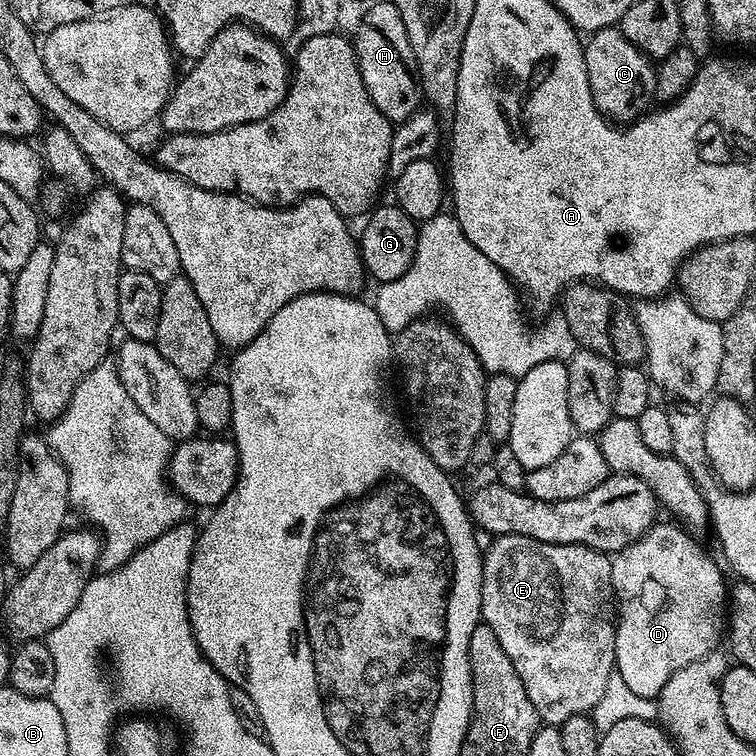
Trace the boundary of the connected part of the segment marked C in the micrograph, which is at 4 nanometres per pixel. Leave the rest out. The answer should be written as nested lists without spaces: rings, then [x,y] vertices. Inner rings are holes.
[[[619,27],[603,28],[591,33],[584,44],[584,61],[586,62],[586,78],[590,78],[590,94],[594,98],[594,106],[603,116],[623,126],[640,119],[653,107],[656,100],[656,64],[626,34],[620,32]]]

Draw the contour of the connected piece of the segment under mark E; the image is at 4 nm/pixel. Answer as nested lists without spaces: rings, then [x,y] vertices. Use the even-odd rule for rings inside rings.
[[[518,534],[497,536],[482,552],[483,623],[494,630],[502,650],[522,679],[534,710],[548,726],[591,713],[604,695],[616,664],[616,602],[612,590],[612,561],[607,555],[581,544],[538,542]]]

